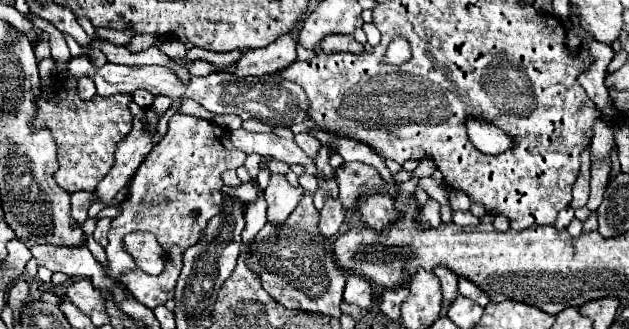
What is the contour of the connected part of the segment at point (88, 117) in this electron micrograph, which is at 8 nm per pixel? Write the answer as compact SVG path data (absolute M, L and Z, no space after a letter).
M59 84L51 92L41 92L41 104L37 104L37 122L33 124L47 126L57 142L59 172L55 180L63 190L93 192L97 182L109 172L115 160L117 140L121 140L131 128L129 102L131 96L125 94L107 98L93 96L89 102L81 102L77 92L59 88Z

